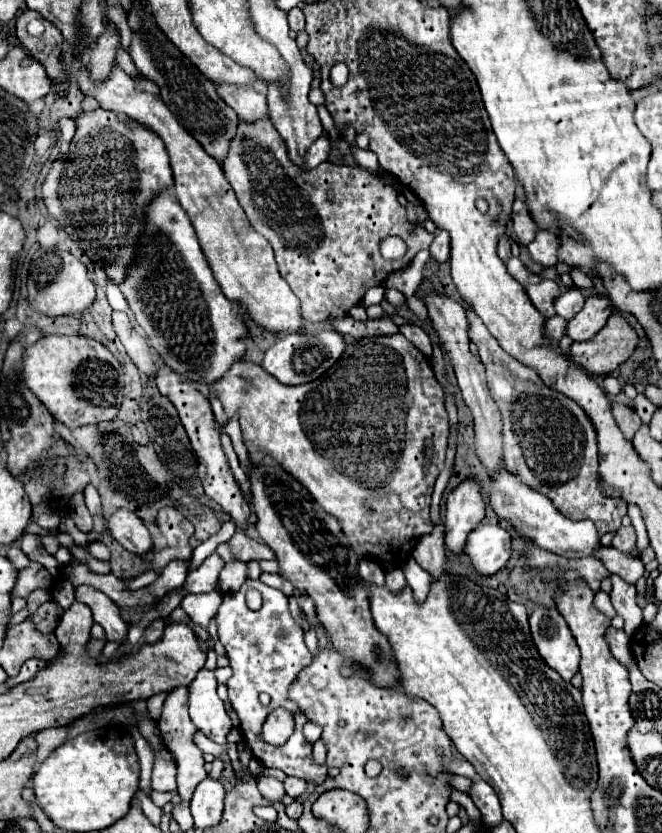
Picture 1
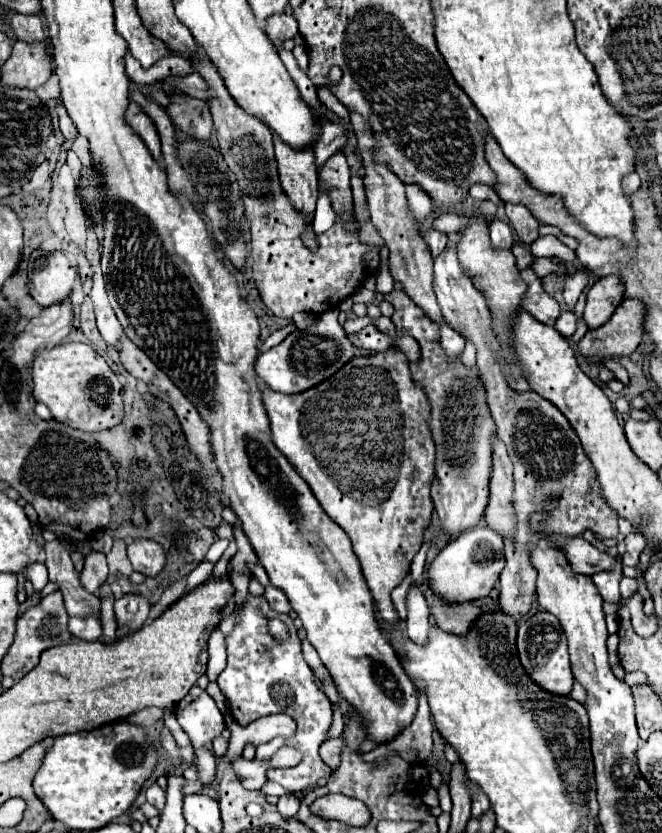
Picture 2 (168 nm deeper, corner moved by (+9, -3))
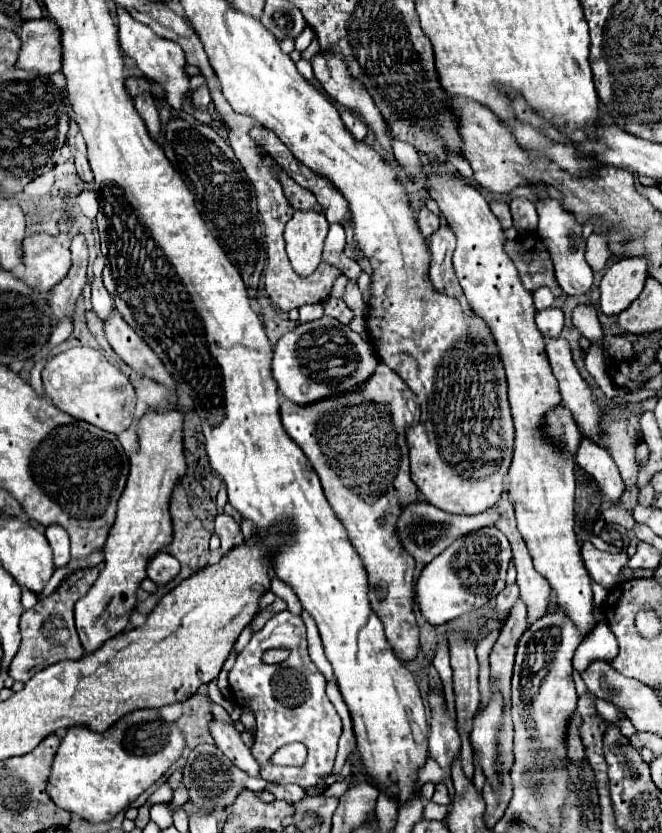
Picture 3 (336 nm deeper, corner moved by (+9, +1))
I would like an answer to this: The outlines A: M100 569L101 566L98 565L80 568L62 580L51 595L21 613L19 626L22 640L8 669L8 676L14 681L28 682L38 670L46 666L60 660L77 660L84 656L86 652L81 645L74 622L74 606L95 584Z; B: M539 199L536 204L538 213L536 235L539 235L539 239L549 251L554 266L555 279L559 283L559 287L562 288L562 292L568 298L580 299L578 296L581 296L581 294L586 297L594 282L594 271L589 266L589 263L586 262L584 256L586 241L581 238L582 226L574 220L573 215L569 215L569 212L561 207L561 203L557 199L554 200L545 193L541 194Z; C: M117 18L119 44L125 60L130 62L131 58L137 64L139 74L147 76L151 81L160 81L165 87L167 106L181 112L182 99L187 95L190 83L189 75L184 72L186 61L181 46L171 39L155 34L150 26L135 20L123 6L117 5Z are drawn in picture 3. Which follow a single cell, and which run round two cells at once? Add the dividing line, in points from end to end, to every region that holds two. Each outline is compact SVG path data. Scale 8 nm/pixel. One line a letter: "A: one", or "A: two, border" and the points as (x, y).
A: one
B: one
C: one

